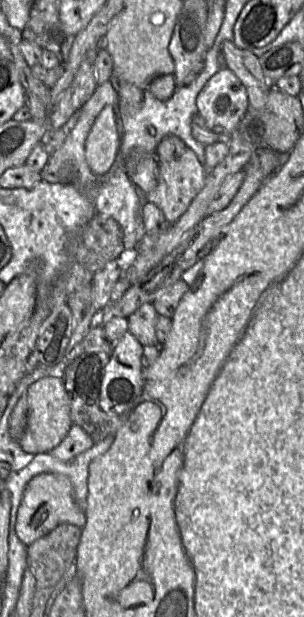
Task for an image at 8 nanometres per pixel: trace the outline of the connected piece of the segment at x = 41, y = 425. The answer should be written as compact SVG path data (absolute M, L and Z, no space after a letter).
M52 372L36 382L27 390L28 423L26 431L19 441L23 451L37 455L49 453L67 436L72 426L71 403L65 389L64 380L58 372Z

